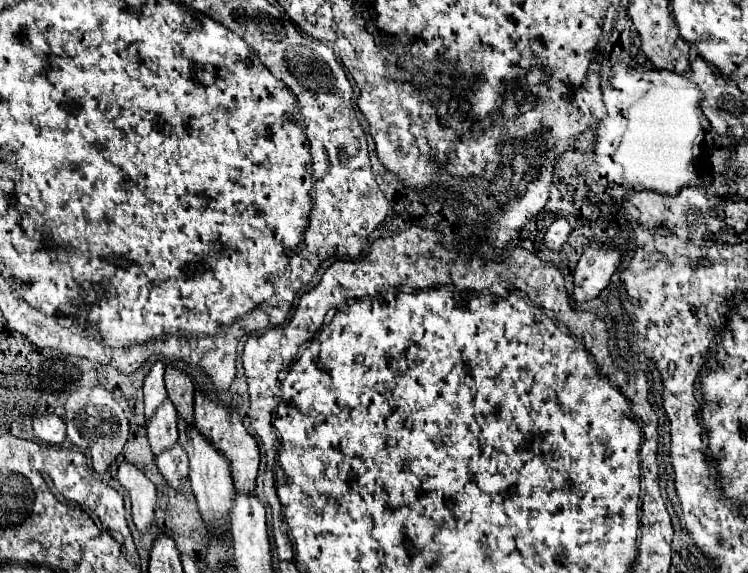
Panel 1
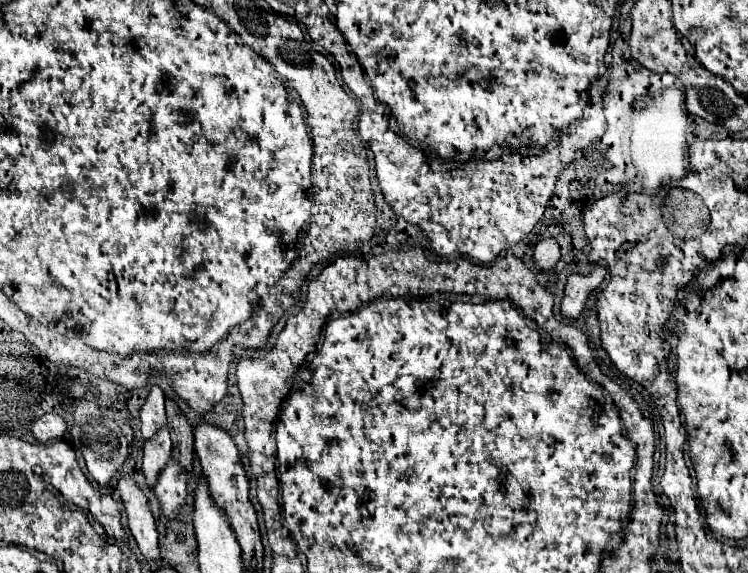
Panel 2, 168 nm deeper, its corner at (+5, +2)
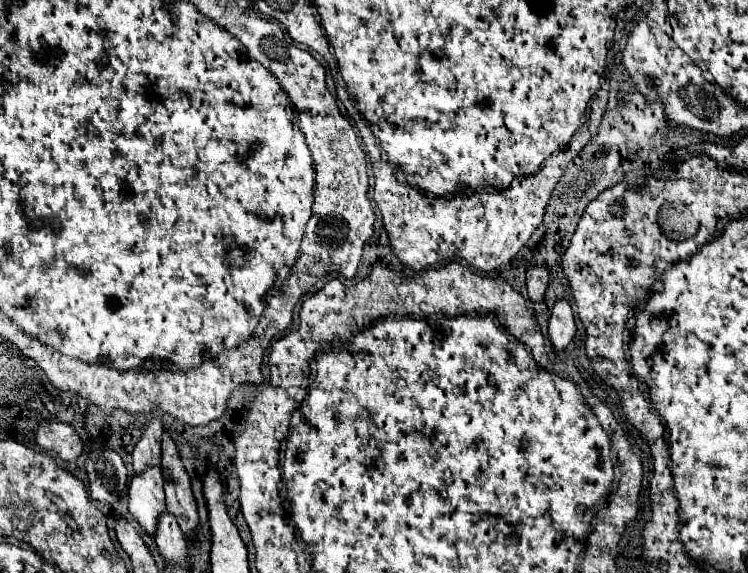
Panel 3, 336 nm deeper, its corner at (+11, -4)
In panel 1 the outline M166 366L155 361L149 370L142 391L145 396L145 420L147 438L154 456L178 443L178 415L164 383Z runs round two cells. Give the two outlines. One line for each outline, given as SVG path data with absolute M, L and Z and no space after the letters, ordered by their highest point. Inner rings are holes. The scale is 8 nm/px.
M155 361L149 370L142 391L145 396L145 420L149 421L160 404L168 399L168 393L164 383L166 366L161 361Z
M171 400L163 401L146 424L147 438L154 456L178 443L178 415Z

